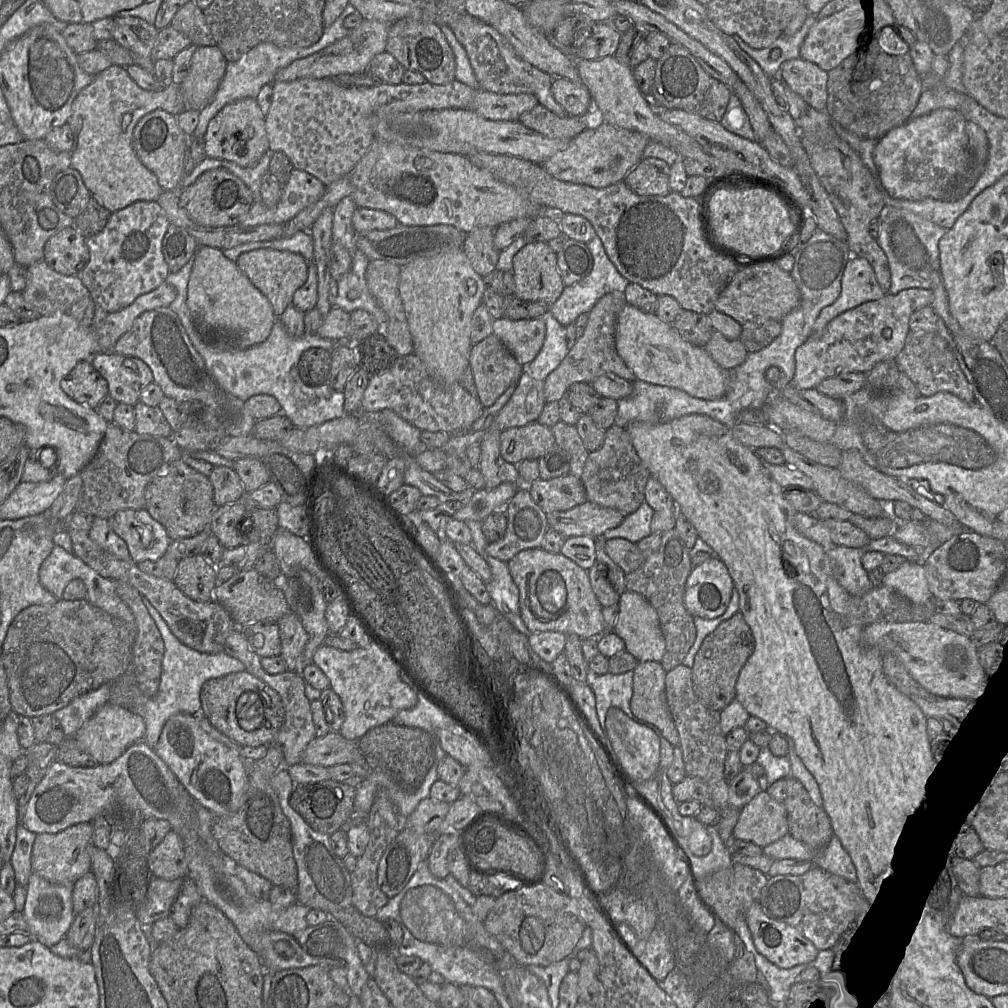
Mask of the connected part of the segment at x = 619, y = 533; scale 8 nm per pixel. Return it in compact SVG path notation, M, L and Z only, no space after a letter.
M644 500L640 507L627 515L618 527L605 531L602 537L606 540L625 538L637 543L652 534L651 521L654 513L653 508Z

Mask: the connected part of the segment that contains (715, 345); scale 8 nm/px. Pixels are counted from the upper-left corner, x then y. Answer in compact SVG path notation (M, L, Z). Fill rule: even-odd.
M719 331L713 332L704 348L713 361L726 370L741 365L748 355L740 339L728 340Z

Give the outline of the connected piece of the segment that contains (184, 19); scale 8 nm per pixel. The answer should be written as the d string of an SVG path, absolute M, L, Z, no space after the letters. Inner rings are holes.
M194 1L187 2L177 11L171 26L188 37L196 47L217 45L206 23L203 10Z

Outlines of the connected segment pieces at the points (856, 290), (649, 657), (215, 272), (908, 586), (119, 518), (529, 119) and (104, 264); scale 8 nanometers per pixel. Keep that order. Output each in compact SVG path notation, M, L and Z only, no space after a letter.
M851 257L843 272L839 297L821 310L812 333L821 333L838 315L862 303L878 300L886 294L879 285L870 263L862 257Z
M626 590L620 595L619 613L613 631L624 641L625 649L638 662L661 662L666 642L655 608L639 593Z
M199 246L194 255L194 265L187 287L186 305L197 326L204 324L220 331L220 333L211 336L209 341L227 344L234 342L234 344L238 345L238 348L248 348L265 341L278 319L268 299L240 271L236 262L226 258L220 249L210 246Z
M906 561L895 571L886 573L882 585L892 588L915 605L926 604L932 597L925 569L917 562Z
M145 509L120 510L108 521L113 531L126 542L129 555L137 564L158 560L172 541L165 528Z
M540 104L521 114L517 121L548 138L573 139L587 129L587 115L559 117Z
M137 201L113 212L102 231L86 237L90 257L80 279L99 314L117 312L166 281L169 269L162 254L162 240L169 224L156 201Z

